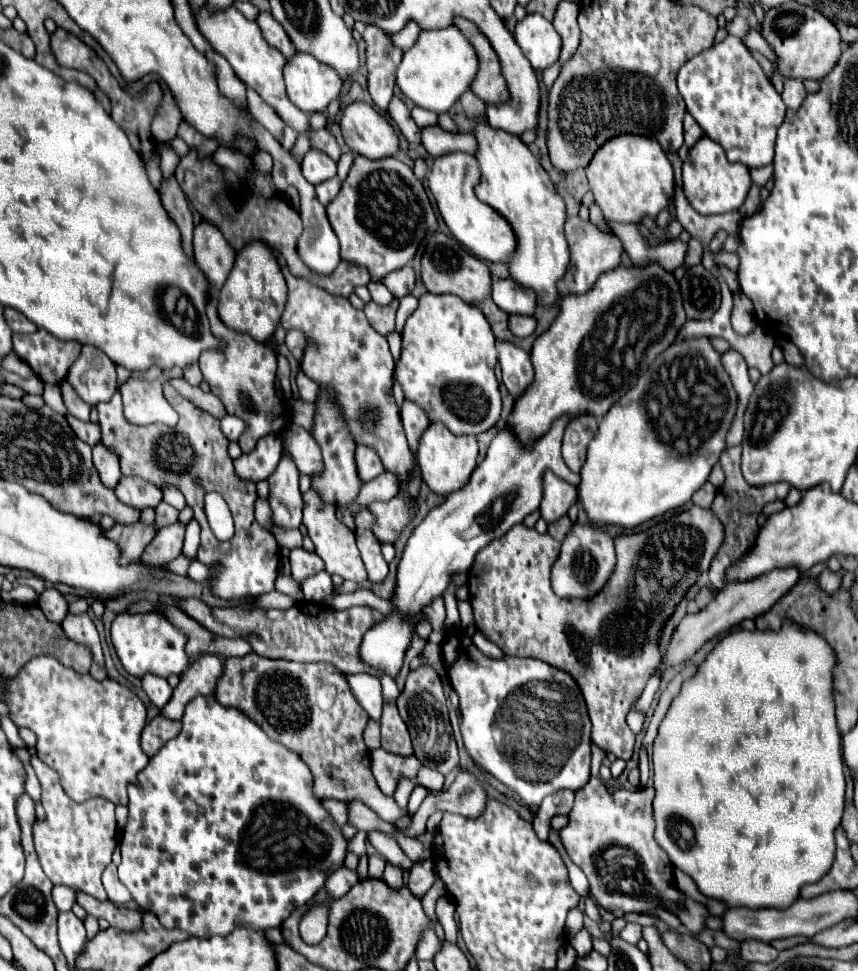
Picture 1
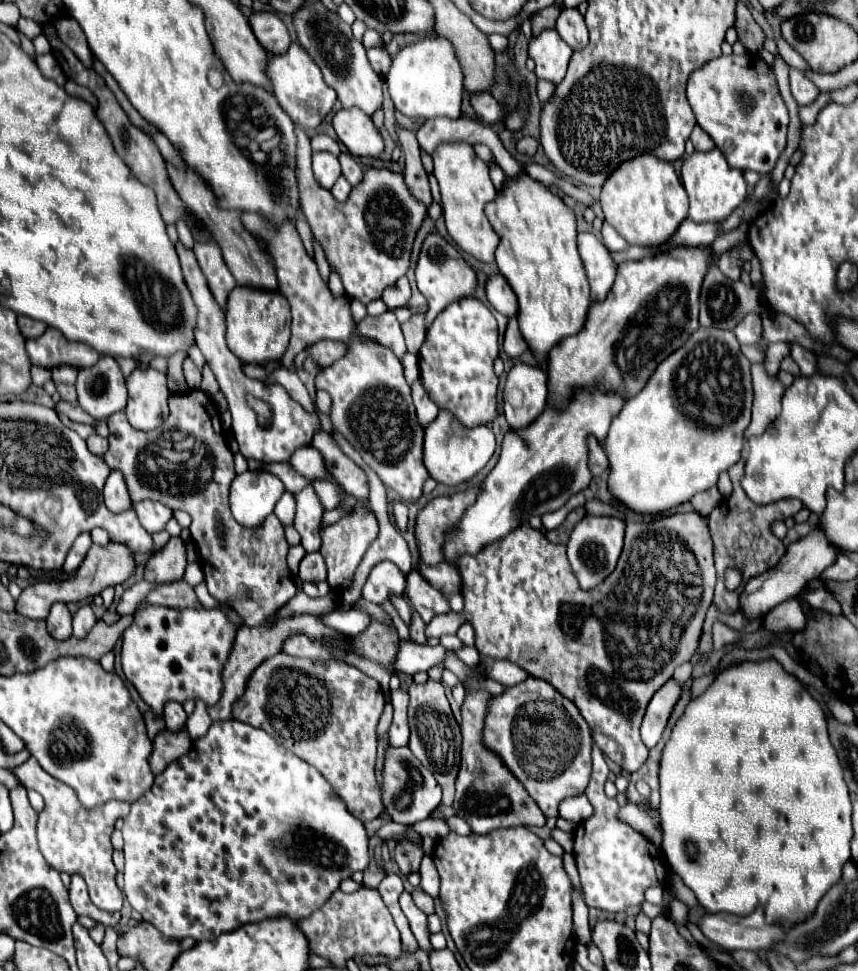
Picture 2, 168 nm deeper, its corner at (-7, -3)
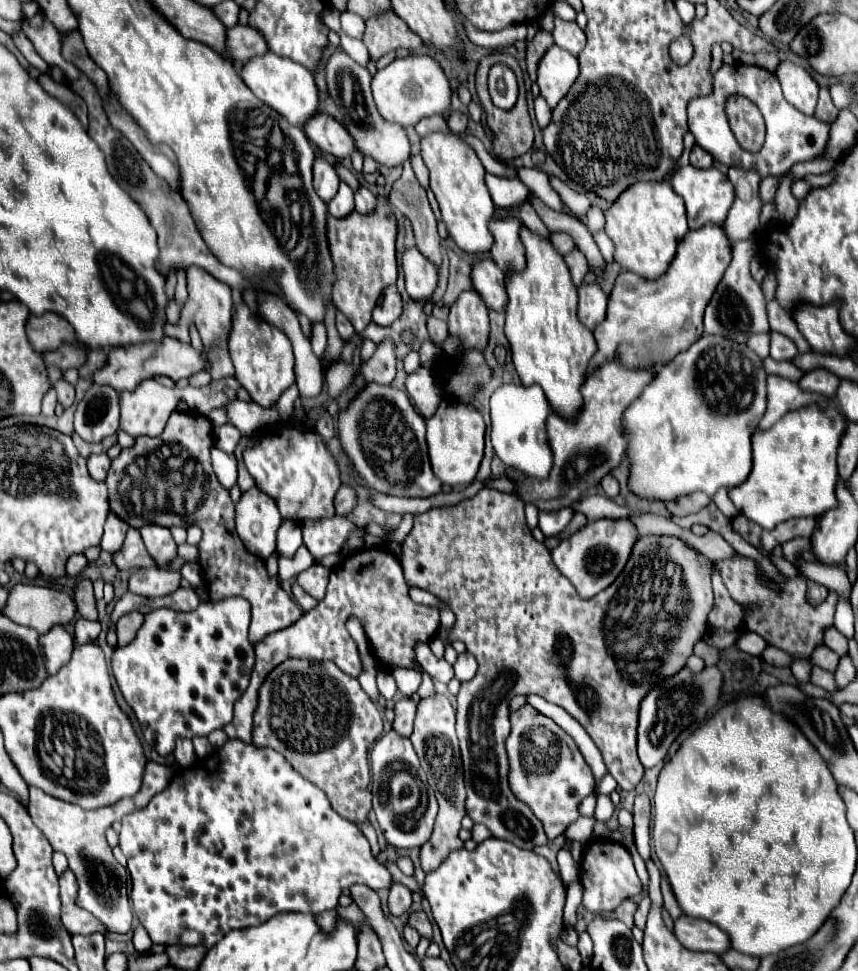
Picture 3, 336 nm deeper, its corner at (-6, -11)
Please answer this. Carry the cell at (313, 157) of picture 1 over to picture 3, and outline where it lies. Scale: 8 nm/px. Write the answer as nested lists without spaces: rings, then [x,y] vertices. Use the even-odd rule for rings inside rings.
[[[315,159],[313,165],[313,185],[317,195],[329,203],[333,199],[333,195],[337,193],[339,187],[339,175],[335,171],[333,165],[329,165],[325,159]]]

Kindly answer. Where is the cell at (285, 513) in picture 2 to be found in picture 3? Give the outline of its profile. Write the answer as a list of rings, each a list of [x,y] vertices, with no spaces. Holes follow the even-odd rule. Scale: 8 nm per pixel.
[[[283,521],[279,527],[279,533],[277,533],[277,551],[283,553],[285,557],[293,557],[301,545],[303,545],[301,525]]]

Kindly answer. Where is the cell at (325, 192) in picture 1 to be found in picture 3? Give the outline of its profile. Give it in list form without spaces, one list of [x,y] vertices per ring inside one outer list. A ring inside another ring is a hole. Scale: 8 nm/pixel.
[[[341,181],[337,195],[327,203],[327,207],[329,207],[329,215],[331,217],[337,217],[337,219],[347,217],[355,209],[353,191],[351,191],[351,187],[345,181]]]

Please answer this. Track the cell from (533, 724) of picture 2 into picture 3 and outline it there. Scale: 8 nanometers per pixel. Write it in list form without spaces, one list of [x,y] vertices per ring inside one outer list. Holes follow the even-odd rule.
[[[531,705],[511,713],[511,733],[507,737],[509,753],[509,787],[521,803],[527,803],[541,821],[545,835],[555,839],[579,817],[579,803],[593,793],[595,777],[583,759],[577,743],[557,727],[549,717]]]

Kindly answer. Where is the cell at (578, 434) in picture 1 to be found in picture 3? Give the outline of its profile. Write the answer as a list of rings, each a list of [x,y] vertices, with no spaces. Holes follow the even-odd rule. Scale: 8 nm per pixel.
[[[605,475],[605,477],[601,479],[601,485],[603,485],[607,497],[615,499],[615,497],[619,495],[619,483],[617,483],[617,479],[615,479],[613,475]]]

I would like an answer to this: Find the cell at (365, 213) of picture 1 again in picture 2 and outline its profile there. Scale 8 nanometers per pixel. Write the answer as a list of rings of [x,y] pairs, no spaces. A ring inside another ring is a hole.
[[[296,125],[296,179],[300,183],[302,211],[314,237],[324,247],[328,263],[340,273],[346,295],[370,303],[382,295],[384,287],[390,287],[396,279],[406,275],[412,245],[418,229],[428,217],[428,207],[412,199],[402,173],[394,173],[386,167],[368,167],[362,181],[352,187],[348,201],[340,203],[328,189],[316,183],[310,155],[310,139],[304,129]]]

